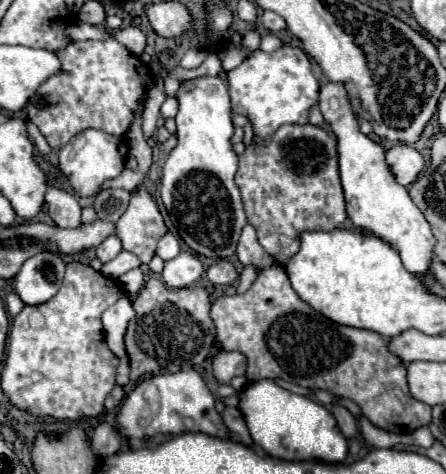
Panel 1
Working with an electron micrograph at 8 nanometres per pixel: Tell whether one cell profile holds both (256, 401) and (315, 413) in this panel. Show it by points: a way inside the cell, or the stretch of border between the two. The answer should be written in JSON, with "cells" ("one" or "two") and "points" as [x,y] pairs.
{"cells":"one","points":[[264,403]]}

